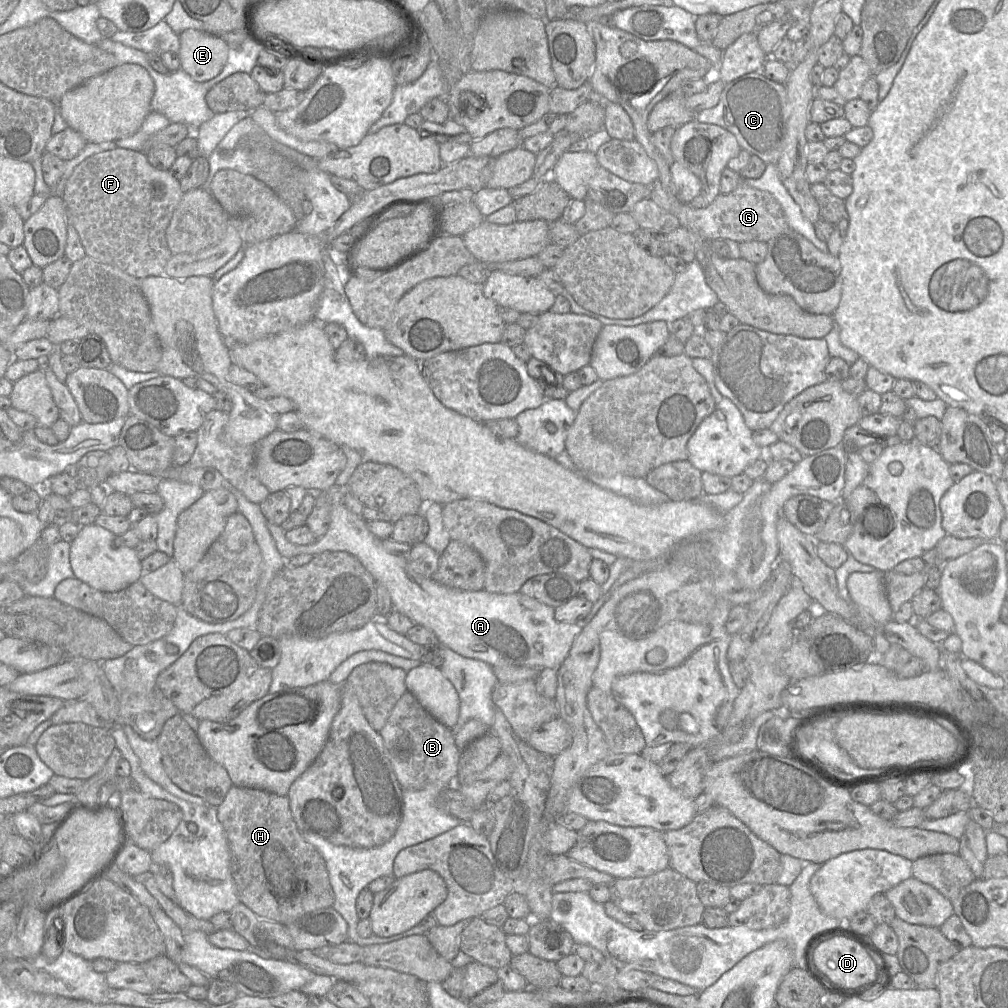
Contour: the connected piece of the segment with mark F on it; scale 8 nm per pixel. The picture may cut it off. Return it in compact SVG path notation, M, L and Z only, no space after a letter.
M117 147L91 155L79 163L66 182L62 199L67 224L70 222L74 226L86 255L142 279L163 275L172 255L166 241L166 230L183 194L180 181L169 170L151 166L146 153Z

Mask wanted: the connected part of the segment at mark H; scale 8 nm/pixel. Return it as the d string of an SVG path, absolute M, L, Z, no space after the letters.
M233 785L216 809L217 819L227 839L231 873L241 903L256 915L283 925L289 924L306 913L333 906L335 896L325 860L303 838L293 819L287 796Z

